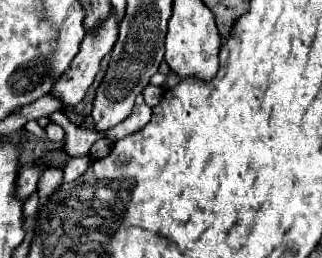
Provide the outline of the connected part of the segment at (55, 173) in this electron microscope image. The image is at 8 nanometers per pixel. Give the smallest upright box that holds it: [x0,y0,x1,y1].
[37,169,63,199]

